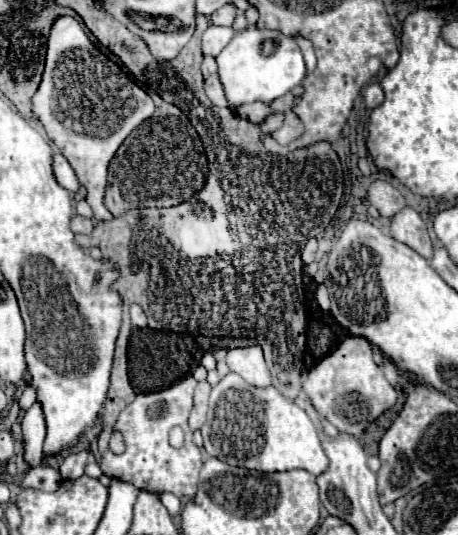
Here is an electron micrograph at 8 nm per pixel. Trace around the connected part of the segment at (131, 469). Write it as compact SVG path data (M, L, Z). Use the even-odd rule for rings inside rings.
M189 374L180 383L158 391L158 393L140 393L136 399L120 413L112 431L120 431L126 443L126 451L122 455L114 455L108 449L108 439L112 431L102 431L98 435L100 445L100 469L104 475L122 479L132 483L138 489L150 493L164 493L170 491L176 497L194 497L198 487L198 473L202 467L202 453L192 443L192 433L188 429L188 413L193 407L194 387L196 379ZM178 425L186 433L186 443L180 449L170 447L168 431Z

